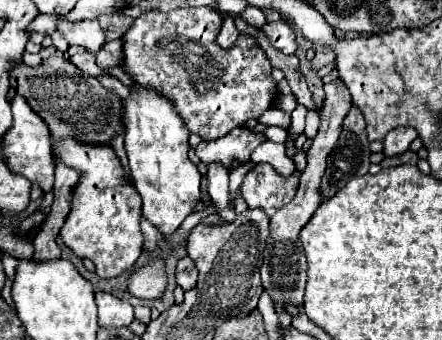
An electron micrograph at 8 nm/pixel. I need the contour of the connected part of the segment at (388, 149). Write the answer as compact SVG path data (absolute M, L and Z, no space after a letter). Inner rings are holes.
M393 128L383 140L383 154L385 156L399 156L409 150L409 144L417 138L417 130L413 128Z

